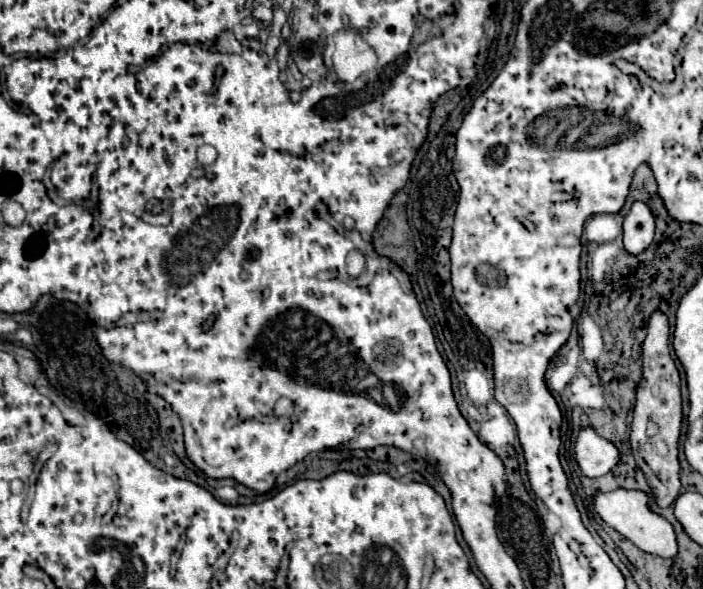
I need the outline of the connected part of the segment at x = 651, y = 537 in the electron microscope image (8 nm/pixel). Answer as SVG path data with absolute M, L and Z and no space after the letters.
M617 489L611 493L601 493L595 499L595 511L601 515L601 519L607 525L617 529L623 537L627 537L641 551L659 555L659 557L675 557L677 555L677 535L675 535L671 523L663 515L651 511L649 495L645 491Z

